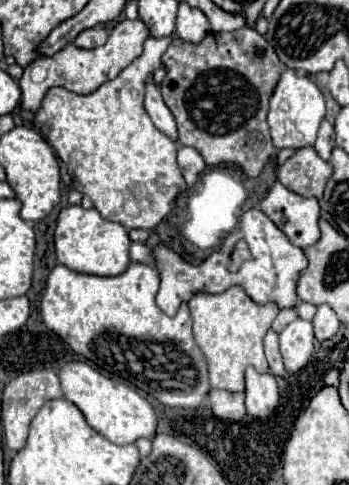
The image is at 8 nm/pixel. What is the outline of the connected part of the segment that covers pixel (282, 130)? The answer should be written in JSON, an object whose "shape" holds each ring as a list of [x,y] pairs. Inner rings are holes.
{"shape":[[[288,68],[280,76],[268,106],[268,126],[270,126],[270,134],[276,150],[304,148],[308,144],[314,144],[318,126],[324,120],[324,114],[326,114],[326,106],[324,106],[324,96],[320,88],[308,76],[300,76],[296,70]]]}

